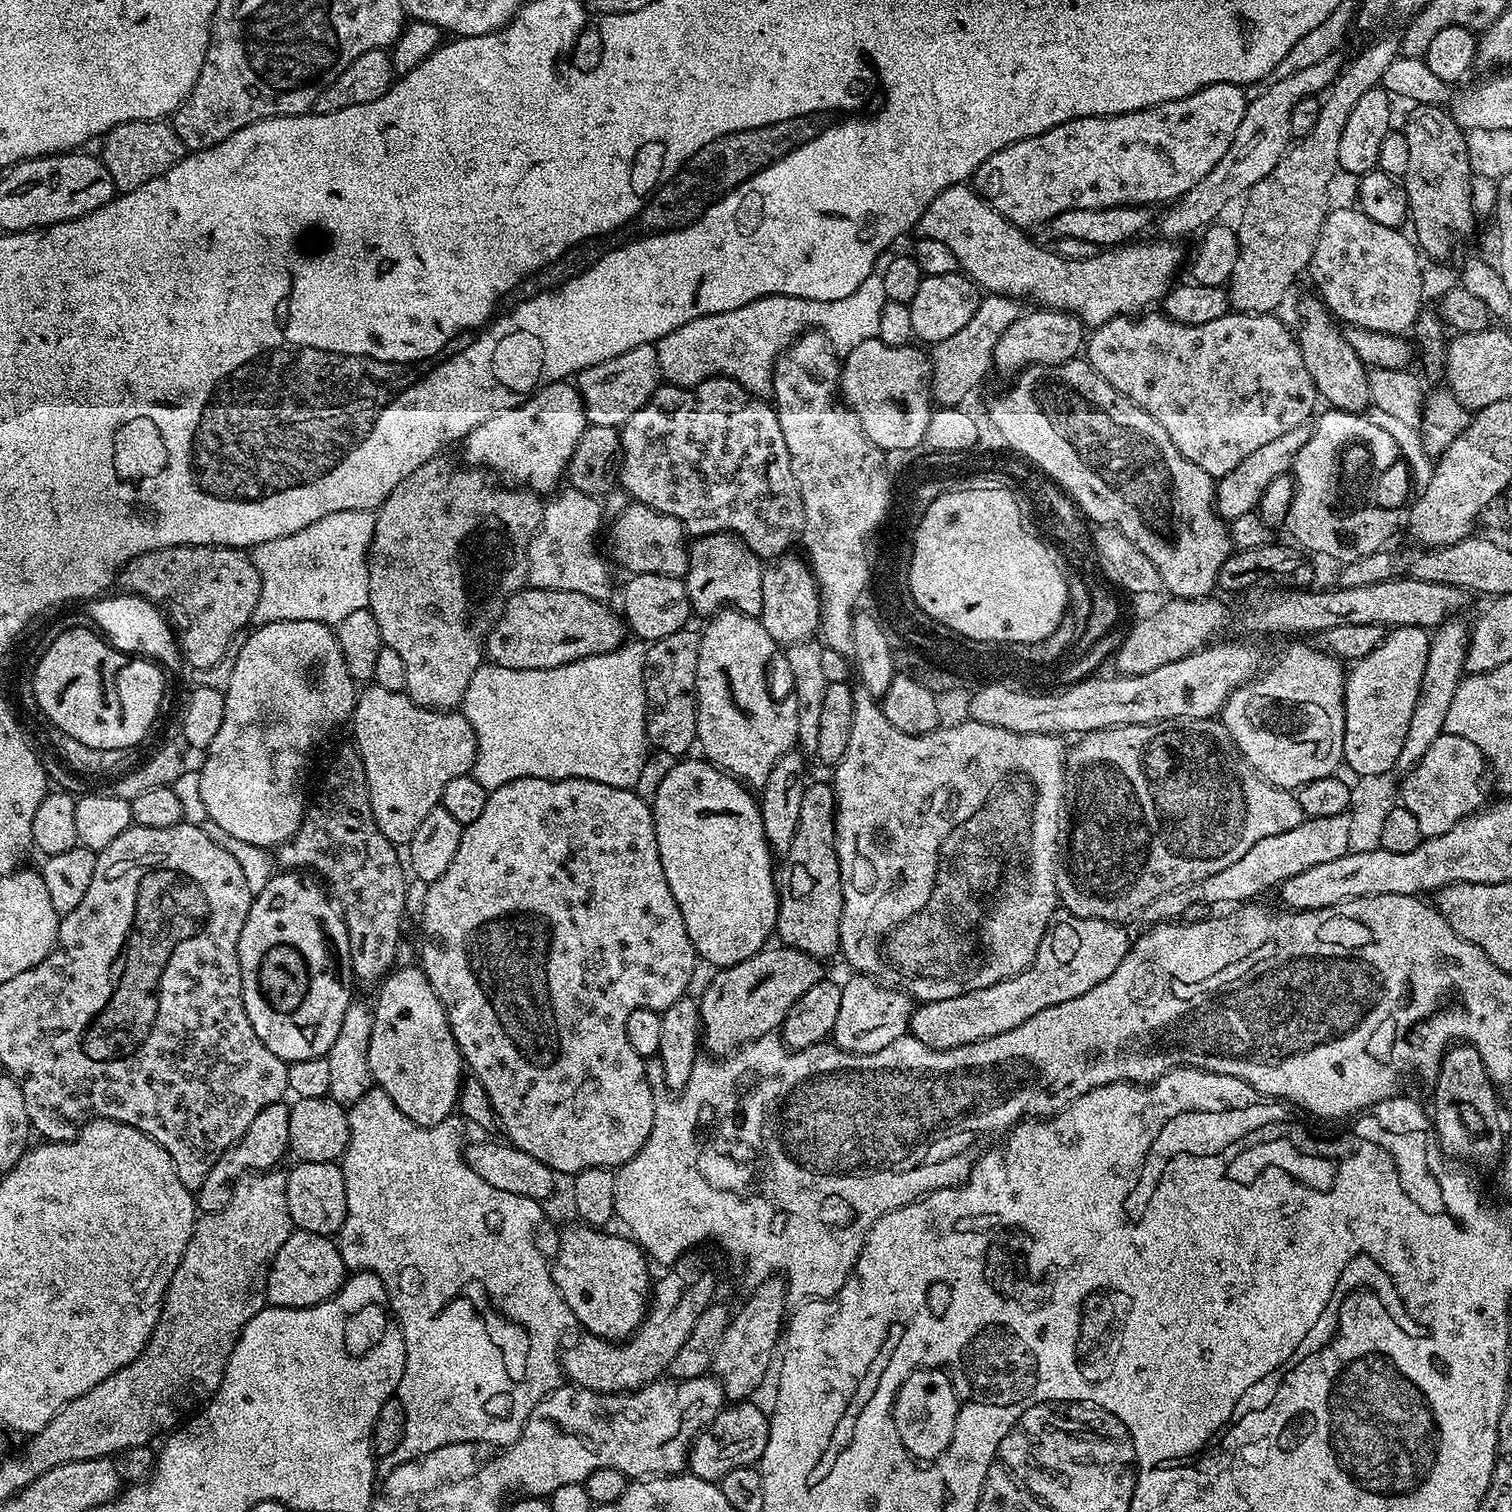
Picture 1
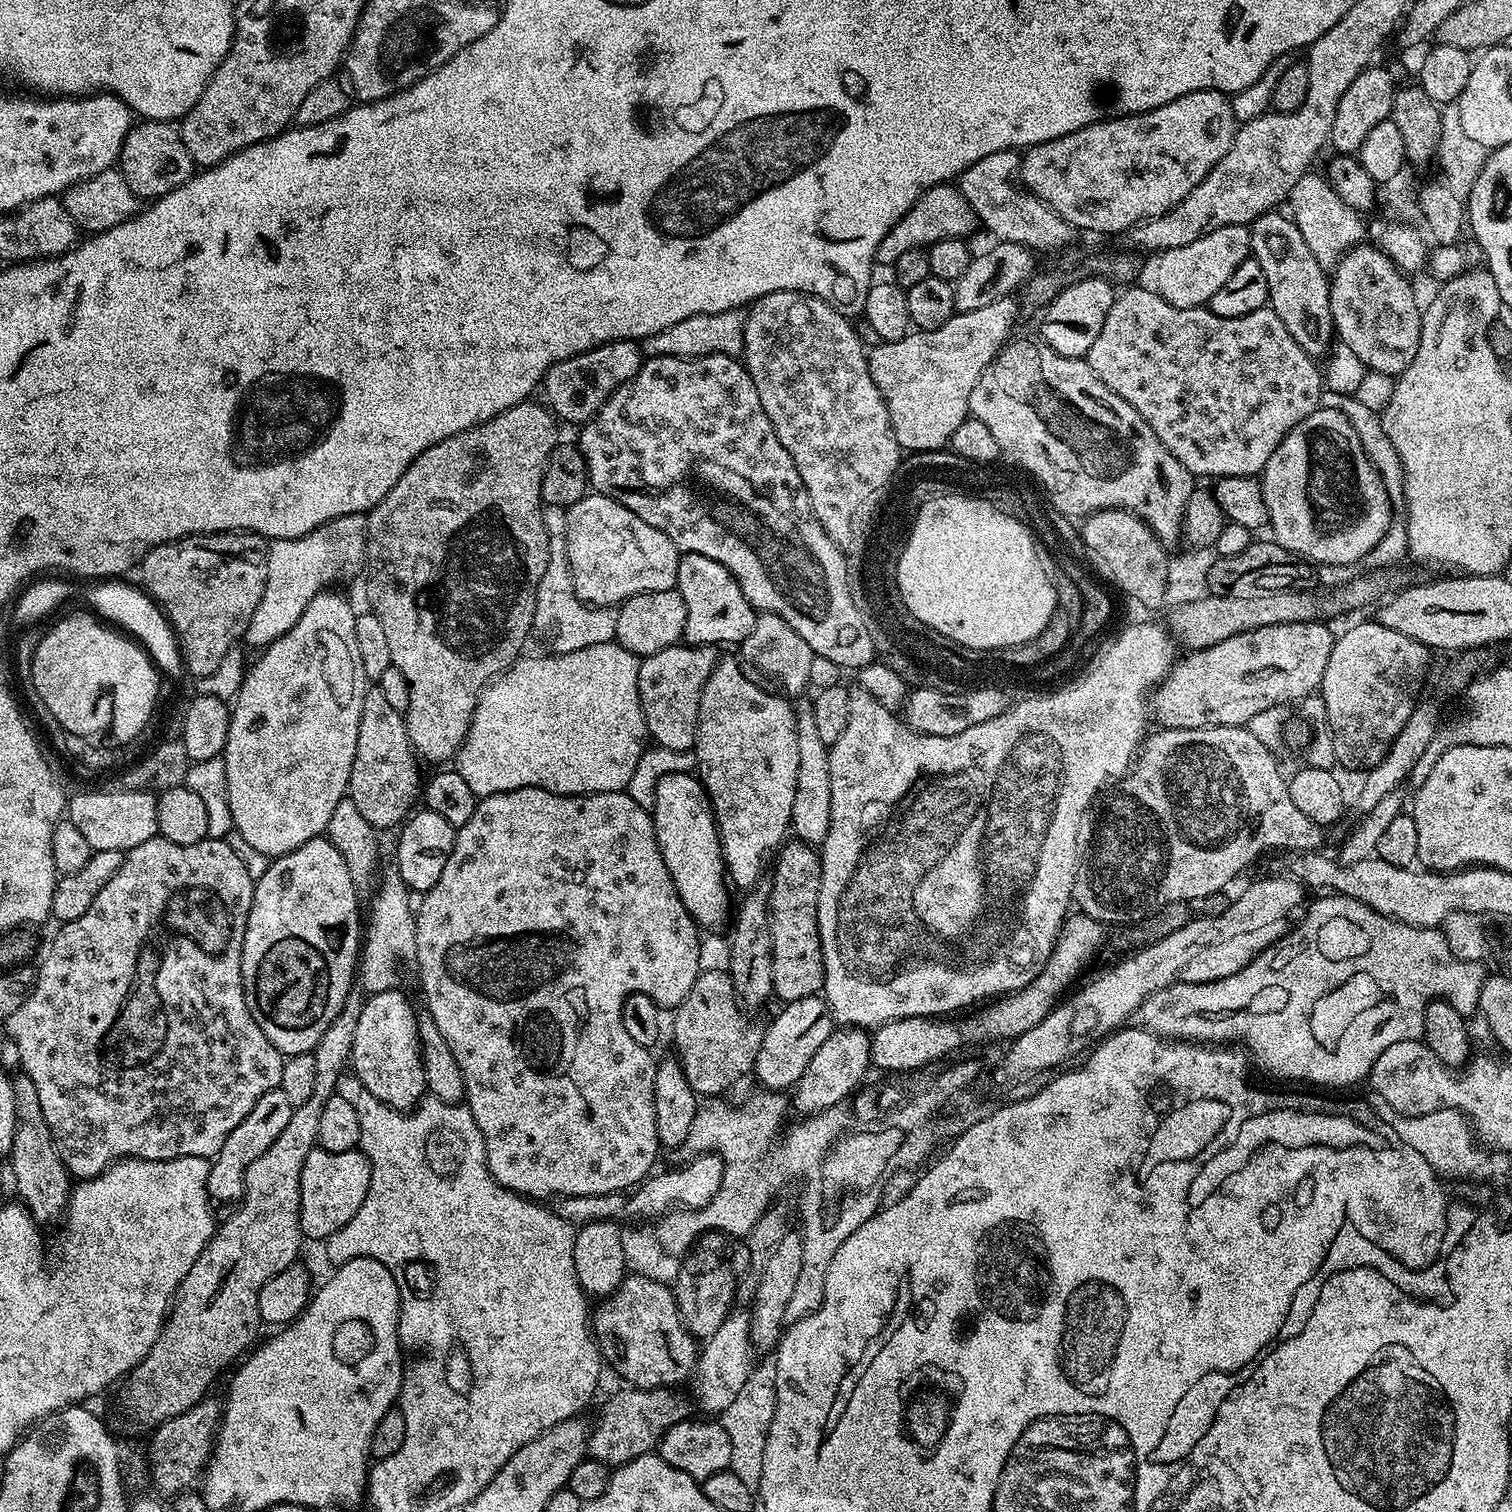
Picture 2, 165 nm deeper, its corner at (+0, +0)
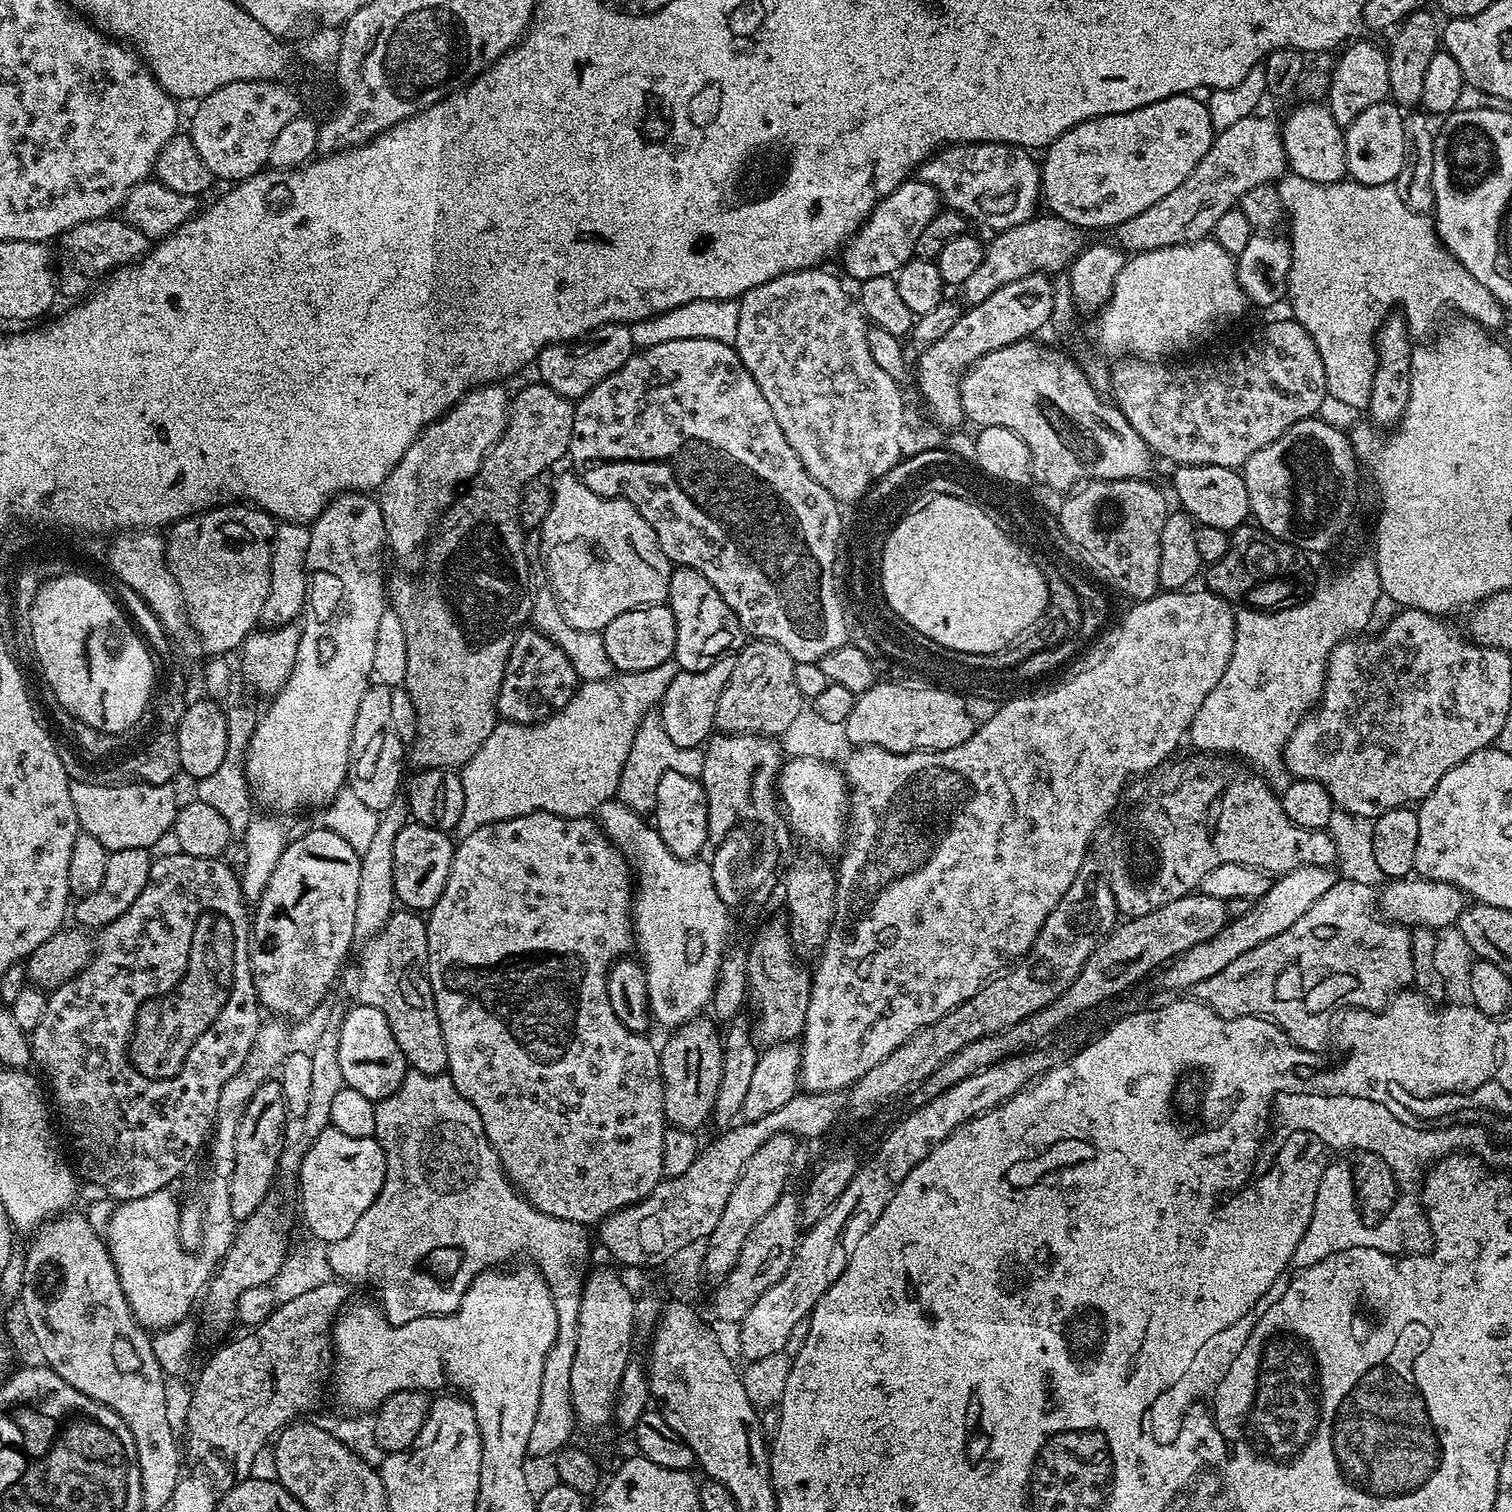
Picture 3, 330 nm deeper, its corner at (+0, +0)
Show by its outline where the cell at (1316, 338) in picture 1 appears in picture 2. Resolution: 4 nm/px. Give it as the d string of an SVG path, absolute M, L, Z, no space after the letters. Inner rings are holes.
M1273 210L1263 212L1257 220L1253 220L1250 229L1252 236L1251 259L1262 266L1262 271L1266 273L1266 286L1268 287L1268 304L1286 322L1286 330L1294 337L1294 342L1306 350L1314 358L1324 358L1331 353L1334 347L1334 337L1336 327L1332 324L1330 314L1330 276L1318 258L1314 258L1314 253L1310 251L1310 246L1306 246L1306 238L1302 238L1302 230L1294 223L1291 215L1283 211Z

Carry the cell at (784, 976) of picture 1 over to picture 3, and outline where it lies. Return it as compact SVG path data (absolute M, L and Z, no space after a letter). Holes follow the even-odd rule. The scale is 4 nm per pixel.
M697 1018L689 1024L681 1024L675 1029L672 1038L659 1049L660 1073L664 1083L664 1118L673 1128L700 1130L707 1120L715 1113L718 1098L718 1082L722 1082L722 1058L724 1046L721 1033L705 1018Z

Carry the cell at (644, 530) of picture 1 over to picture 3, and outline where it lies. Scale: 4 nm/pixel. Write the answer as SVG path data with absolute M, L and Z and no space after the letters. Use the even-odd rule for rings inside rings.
M575 474L567 475L555 477L552 505L538 529L540 552L548 567L546 584L555 594L558 606L570 626L577 630L603 633L604 628L610 626L618 614L626 614L626 610L665 603L674 565L661 550L658 538L646 518L638 514L630 501L611 500L594 494L594 490L586 487Z

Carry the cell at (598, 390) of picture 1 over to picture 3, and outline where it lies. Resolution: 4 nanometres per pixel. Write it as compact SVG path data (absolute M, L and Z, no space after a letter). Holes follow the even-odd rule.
M603 324L578 340L565 340L547 344L534 361L534 368L540 371L539 383L550 386L559 396L573 402L585 396L598 382L610 378L632 357L634 345L632 329L626 324Z

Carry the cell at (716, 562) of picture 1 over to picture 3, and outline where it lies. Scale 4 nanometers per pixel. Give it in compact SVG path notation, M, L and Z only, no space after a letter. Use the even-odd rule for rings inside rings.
M673 567L666 603L674 614L674 622L676 623L676 655L674 659L679 671L706 670L708 667L714 666L714 662L720 657L735 653L744 647L746 643L744 627L738 622L734 610L730 610L730 606L726 606L722 594L718 594L718 590L714 590L714 586L708 581L706 574L698 574L698 570L693 568Z

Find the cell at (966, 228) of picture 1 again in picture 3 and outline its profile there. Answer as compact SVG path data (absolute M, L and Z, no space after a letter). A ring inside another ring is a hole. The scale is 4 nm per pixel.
M909 178L899 184L892 193L864 219L864 225L848 239L842 249L844 268L856 282L866 278L895 277L903 264L916 255L916 243L922 230L941 211L940 193L926 186L918 178Z

